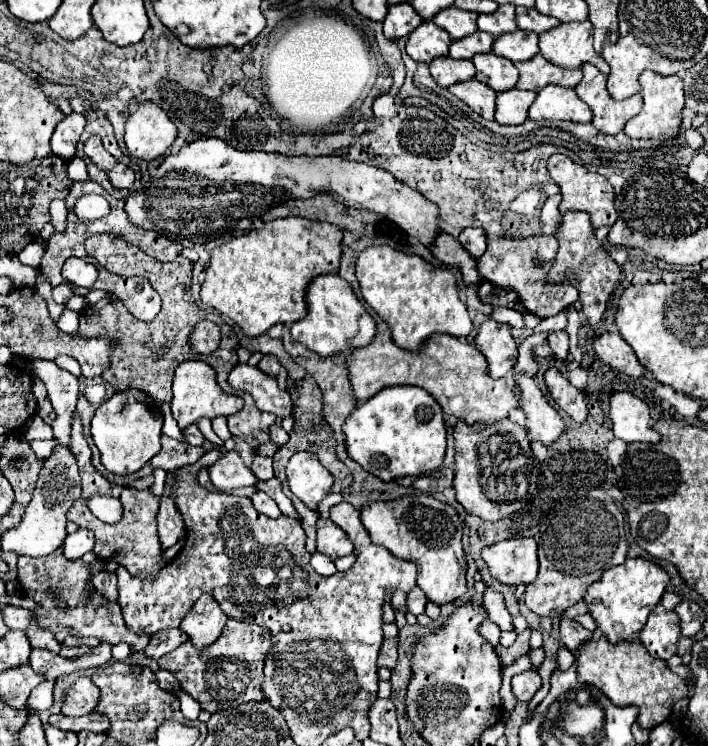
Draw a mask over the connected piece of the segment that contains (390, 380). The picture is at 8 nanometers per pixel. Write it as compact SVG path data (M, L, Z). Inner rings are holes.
M386 330L382 334L376 334L368 346L360 350L352 350L348 354L346 364L350 370L352 388L358 402L372 398L374 394L378 394L388 386L410 384L430 392L446 414L456 414L460 420L468 424L476 424L476 422L496 424L508 418L508 412L518 406L514 390L506 384L506 380L504 378L494 380L488 376L488 362L484 354L480 354L476 346L448 334L432 334L424 342L424 348L420 352L408 352L396 346L390 336L390 330ZM456 396L464 400L464 406L460 408L460 412L456 412L450 406L450 400Z

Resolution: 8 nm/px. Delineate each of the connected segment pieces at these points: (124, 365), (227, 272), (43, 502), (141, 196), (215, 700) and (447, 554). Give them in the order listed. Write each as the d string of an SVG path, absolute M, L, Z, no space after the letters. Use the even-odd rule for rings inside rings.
M114 234L88 236L84 244L86 244L88 256L96 258L106 270L110 270L114 274L122 274L122 276L142 276L152 284L152 288L162 298L162 310L152 322L142 322L142 320L134 318L124 304L116 304L116 302L108 304L100 312L92 312L92 310L80 312L78 334L82 338L112 338L112 342L116 342L116 350L112 350L112 366L108 366L108 370L102 374L102 378L106 382L110 382L116 390L138 388L138 390L146 390L146 394L150 394L156 400L170 402L172 400L172 378L174 378L176 366L182 364L184 360L194 358L194 352L188 346L192 324L196 324L202 318L208 318L208 320L214 320L222 328L222 342L212 354L204 356L202 360L216 370L220 388L234 394L234 388L228 386L226 378L228 378L228 372L232 370L232 366L238 362L238 356L236 356L238 338L232 332L232 328L228 324L224 324L224 320L218 314L202 310L196 304L196 300L192 298L192 292L190 292L192 262L184 256L178 256L170 264L158 262L158 260L146 256L144 252L140 252L136 246L128 244L124 238L114 236Z
M288 216L268 222L262 230L252 230L240 238L232 238L226 244L212 250L210 266L206 270L206 280L202 284L202 302L220 314L234 320L246 336L260 336L274 324L292 324L304 318L306 292L310 282L322 274L338 272L342 256L342 230L328 222L308 220L300 216Z
M56 440L54 452L44 460L44 466L38 474L34 496L26 506L20 526L8 530L2 536L2 550L14 550L18 554L28 556L52 554L58 546L62 546L62 538L66 538L66 514L72 508L72 502L76 502L76 498L80 498L80 476L76 456L70 454L70 450Z
M200 138L184 146L178 154L166 156L158 166L156 176L152 176L140 192L130 194L126 200L126 212L130 222L138 228L154 230L168 240L188 238L200 244L210 242L212 238L248 232L260 220L262 212L288 200L312 198L320 192L332 192L350 208L386 216L406 234L416 236L426 248L432 246L432 254L440 262L462 272L466 286L480 282L476 258L472 258L456 238L440 232L440 214L434 202L382 168L344 160L340 156L240 152L220 138Z
M228 620L220 638L212 646L206 646L204 650L196 650L192 642L184 642L176 652L170 652L162 660L158 660L158 666L170 670L180 680L182 690L186 690L192 698L196 698L204 710L214 714L216 710L222 708L228 710L228 708L236 708L242 702L264 698L262 668L270 648L272 648L270 630L250 622Z
M408 494L390 502L366 504L362 508L362 524L374 544L384 546L394 558L416 564L416 584L430 602L444 606L466 594L466 558L462 548L464 520L454 506L428 494Z

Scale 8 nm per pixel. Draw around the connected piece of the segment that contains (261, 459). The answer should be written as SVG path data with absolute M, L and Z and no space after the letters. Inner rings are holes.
M256 454L250 470L252 470L260 480L270 480L270 478L274 476L274 472L272 472L272 458L268 458L268 456L258 456L258 454Z

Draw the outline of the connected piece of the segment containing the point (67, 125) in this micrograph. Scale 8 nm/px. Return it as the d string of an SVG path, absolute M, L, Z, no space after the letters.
M72 112L70 116L66 116L52 134L50 143L52 154L60 154L60 158L64 160L72 160L76 154L78 140L84 132L84 126L86 126L86 118L82 114Z

